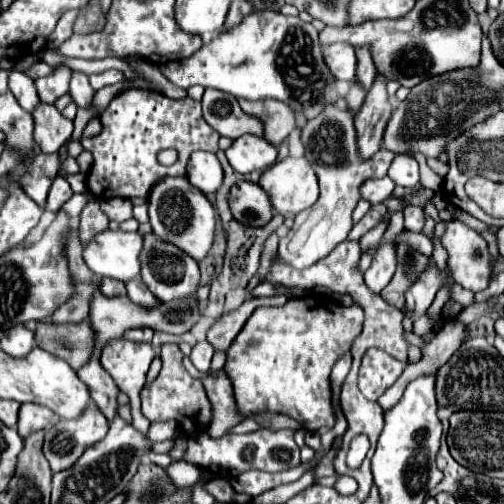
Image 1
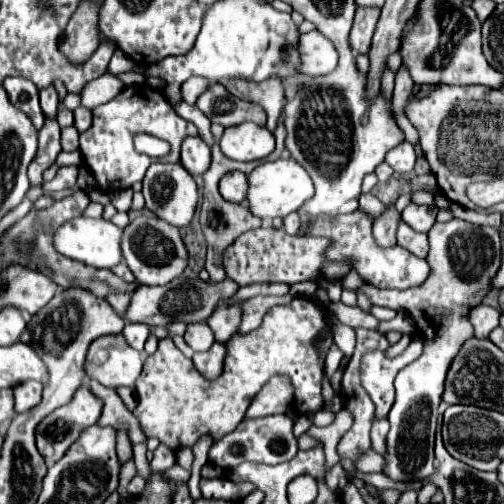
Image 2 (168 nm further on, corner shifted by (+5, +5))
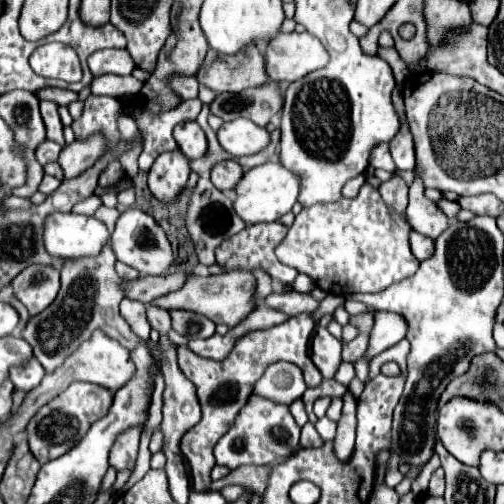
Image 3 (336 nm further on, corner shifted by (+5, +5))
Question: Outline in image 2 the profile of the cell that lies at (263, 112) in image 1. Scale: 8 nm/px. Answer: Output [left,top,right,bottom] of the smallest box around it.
[220,78,286,132]

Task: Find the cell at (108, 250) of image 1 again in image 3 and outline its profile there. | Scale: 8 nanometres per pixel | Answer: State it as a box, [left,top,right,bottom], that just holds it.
[44,212,110,260]

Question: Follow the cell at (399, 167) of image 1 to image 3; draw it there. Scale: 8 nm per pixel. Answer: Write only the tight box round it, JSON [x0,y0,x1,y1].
[390,126,414,170]

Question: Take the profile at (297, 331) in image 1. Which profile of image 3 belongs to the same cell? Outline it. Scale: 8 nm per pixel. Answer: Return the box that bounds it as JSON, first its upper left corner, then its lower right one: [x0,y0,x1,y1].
[178,312,322,492]

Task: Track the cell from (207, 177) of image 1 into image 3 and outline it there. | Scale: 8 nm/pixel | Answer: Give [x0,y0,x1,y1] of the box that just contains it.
[174,122,208,160]

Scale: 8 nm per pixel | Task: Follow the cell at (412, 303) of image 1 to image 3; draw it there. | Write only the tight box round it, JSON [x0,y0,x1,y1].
[276,184,418,296]

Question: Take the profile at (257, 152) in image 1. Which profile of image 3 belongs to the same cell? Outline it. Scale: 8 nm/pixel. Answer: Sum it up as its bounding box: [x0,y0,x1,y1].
[218,118,270,158]

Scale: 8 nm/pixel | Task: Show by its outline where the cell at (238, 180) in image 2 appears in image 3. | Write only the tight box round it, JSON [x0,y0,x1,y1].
[212,160,244,190]

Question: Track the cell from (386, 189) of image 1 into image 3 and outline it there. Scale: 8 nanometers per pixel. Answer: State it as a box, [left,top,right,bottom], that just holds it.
[370,144,396,172]

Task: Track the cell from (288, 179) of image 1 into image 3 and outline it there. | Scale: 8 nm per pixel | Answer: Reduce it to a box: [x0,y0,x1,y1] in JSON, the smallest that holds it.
[234,162,302,224]

